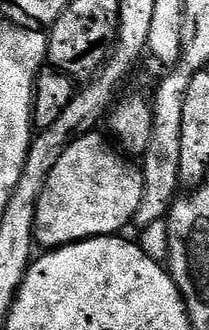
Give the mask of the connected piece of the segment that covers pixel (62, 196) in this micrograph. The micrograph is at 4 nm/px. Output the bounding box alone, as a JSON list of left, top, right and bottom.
[34,133,144,249]

